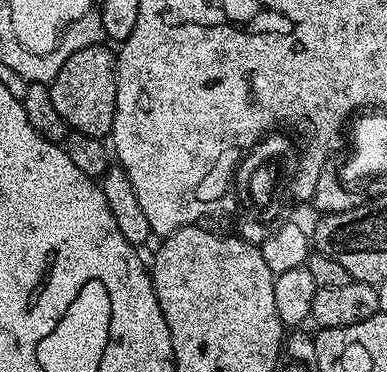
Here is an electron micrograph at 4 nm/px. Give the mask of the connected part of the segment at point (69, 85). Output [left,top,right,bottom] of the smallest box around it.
[51,43,117,137]

